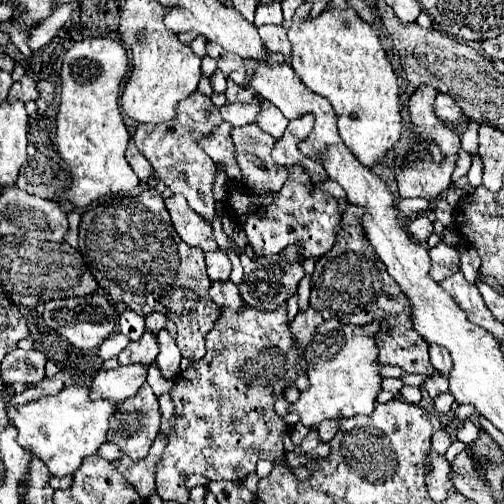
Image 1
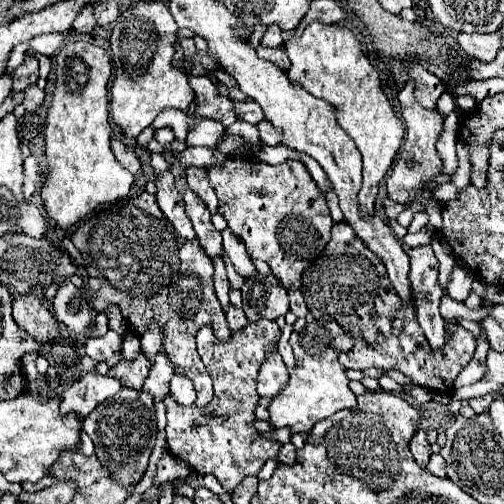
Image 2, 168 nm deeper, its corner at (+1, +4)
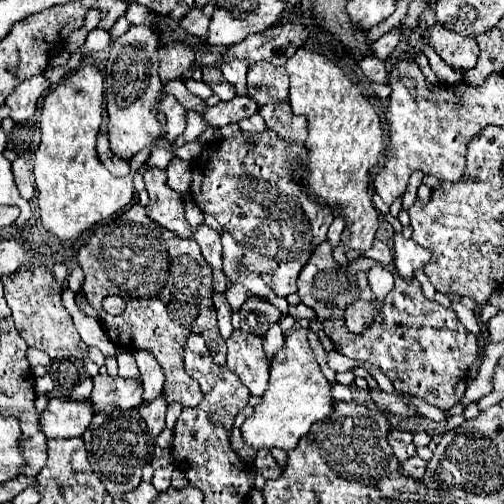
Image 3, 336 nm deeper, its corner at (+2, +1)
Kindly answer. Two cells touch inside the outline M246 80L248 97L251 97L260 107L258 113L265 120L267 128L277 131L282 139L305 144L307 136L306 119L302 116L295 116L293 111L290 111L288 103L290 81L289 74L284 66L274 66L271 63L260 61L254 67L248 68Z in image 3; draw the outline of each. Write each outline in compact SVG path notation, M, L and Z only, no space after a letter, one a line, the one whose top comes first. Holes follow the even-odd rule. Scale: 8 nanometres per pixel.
M260 61L248 68L246 80L248 97L260 108L267 104L288 102L290 81L283 65L274 66Z
M288 102L263 105L258 109L258 113L265 120L267 128L277 131L282 139L305 144L306 119L302 116L295 116L293 111L290 111Z

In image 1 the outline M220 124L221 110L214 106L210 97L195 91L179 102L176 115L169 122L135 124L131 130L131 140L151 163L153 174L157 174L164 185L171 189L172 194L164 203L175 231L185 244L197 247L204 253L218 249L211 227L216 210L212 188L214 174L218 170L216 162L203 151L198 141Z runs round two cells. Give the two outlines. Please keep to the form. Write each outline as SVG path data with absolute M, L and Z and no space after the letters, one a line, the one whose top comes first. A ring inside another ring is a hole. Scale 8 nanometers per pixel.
M195 91L179 102L176 115L169 122L135 124L131 130L131 140L151 163L153 174L157 174L172 193L184 196L189 208L210 223L215 220L216 200L212 188L218 170L216 162L203 151L198 141L220 124L221 110L214 106L210 97Z
M172 193L169 198L164 200L164 203L175 231L185 244L197 247L204 253L218 249L212 224L193 212L184 196Z

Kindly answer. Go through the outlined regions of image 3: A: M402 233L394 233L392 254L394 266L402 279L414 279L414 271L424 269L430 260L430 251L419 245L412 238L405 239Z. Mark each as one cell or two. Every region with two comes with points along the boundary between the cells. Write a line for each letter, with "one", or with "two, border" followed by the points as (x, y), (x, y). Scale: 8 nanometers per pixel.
A: one

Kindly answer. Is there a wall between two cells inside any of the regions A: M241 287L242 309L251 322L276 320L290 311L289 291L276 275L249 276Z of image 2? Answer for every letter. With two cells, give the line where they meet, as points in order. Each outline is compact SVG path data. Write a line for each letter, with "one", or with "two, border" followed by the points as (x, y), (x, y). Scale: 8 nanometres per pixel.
A: one

